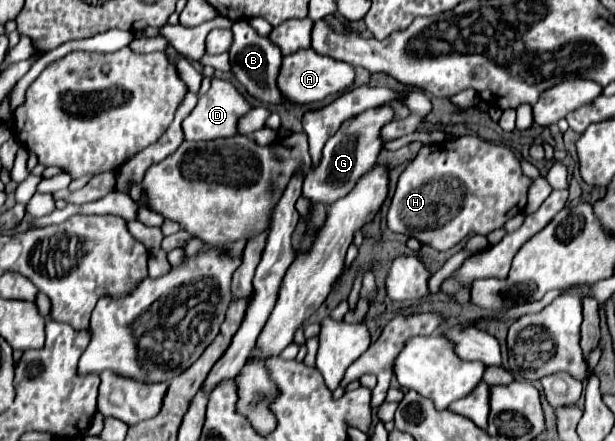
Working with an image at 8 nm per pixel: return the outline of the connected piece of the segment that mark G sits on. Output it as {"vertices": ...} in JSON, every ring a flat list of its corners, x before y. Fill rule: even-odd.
{"vertices":[[386,105,368,109,356,117,350,117,342,123,342,127,328,139,328,143,322,149,322,159,318,165,310,167,306,177,304,177,304,191,302,195,308,197,314,203,324,203,332,205,334,201,342,199,354,185,358,183,360,177,364,177,374,165,382,149,382,139,380,139,380,127,392,121,394,111]]}

